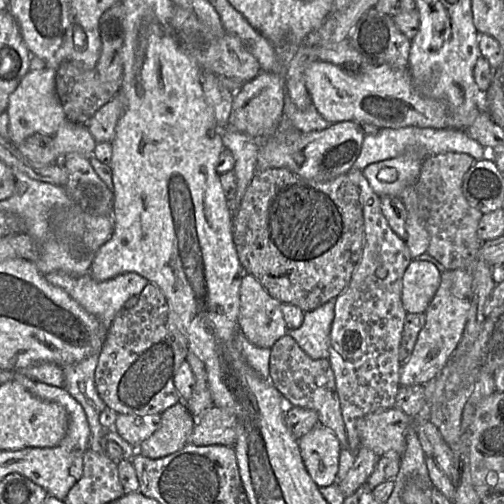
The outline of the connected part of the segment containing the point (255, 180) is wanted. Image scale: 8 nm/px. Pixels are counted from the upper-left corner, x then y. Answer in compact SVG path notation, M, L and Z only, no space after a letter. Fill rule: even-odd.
M284 168L257 171L247 187L237 210L232 215L232 235L239 262L245 272L254 276L268 294L281 304L291 304L303 312L315 310L335 300L347 287L362 255L365 244L364 220L358 187L347 175L340 175L328 181L303 179Z

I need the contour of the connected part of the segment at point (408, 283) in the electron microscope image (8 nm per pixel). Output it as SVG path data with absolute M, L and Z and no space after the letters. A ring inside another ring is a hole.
M413 260L407 267L402 281L401 299L407 313L425 313L437 292L441 273L435 265Z

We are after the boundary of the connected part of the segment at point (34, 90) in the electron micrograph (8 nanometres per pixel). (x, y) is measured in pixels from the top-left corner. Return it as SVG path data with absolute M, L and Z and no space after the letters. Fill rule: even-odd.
M48 67L29 71L9 95L7 107L9 119L8 139L14 146L19 145L35 133L53 136L60 125L67 121L55 92L55 76L56 70Z

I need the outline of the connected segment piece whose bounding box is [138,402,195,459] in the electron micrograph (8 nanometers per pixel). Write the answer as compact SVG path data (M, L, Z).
M180 402L161 414L159 428L138 447L138 453L151 459L159 459L182 449L195 427L195 418Z

